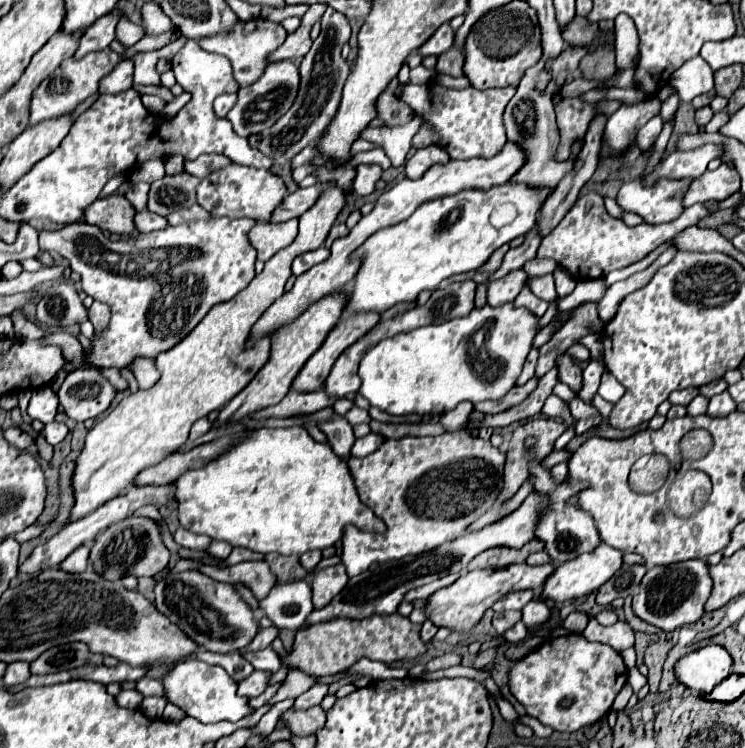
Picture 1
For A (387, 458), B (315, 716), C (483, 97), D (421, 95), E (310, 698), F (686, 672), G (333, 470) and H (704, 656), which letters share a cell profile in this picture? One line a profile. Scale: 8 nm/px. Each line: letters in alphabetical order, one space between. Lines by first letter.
A
B
C D
E
F H
G

